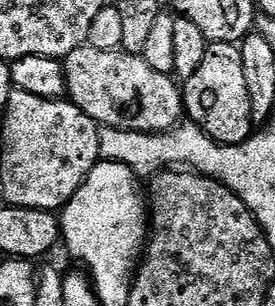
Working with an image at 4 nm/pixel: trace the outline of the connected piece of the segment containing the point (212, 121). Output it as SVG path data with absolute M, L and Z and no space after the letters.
M209 43L206 58L202 58L202 66L198 66L198 70L194 70L194 74L183 81L182 95L187 119L197 124L211 140L217 140L219 144L244 144L253 135L250 90L246 90L246 70L242 66L242 54L237 45Z

